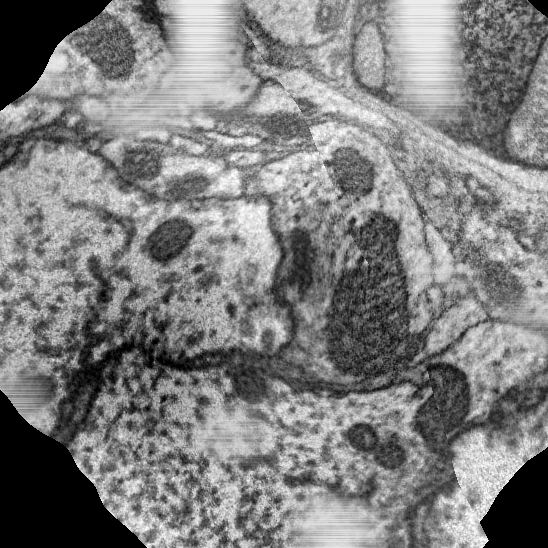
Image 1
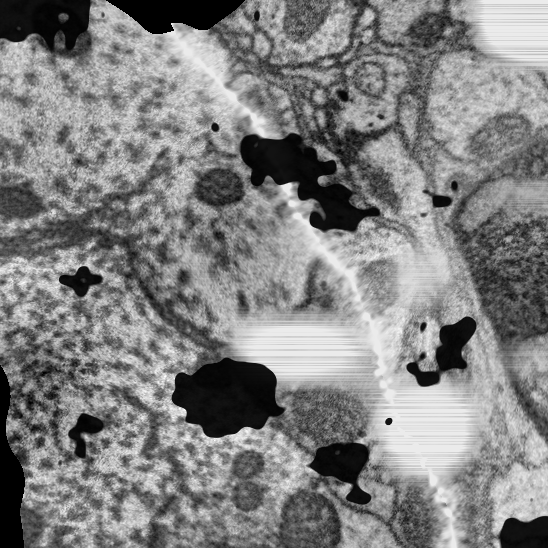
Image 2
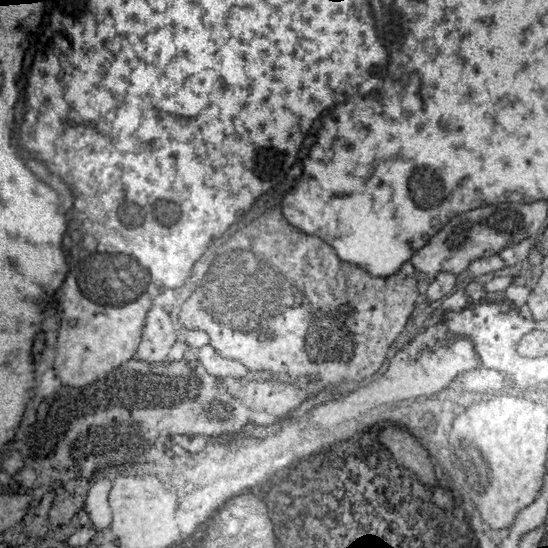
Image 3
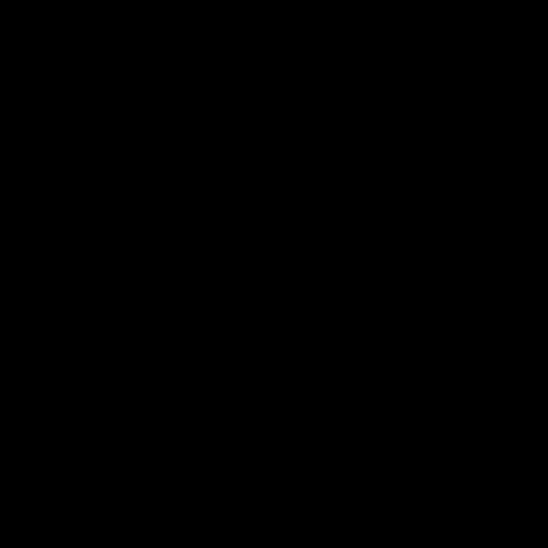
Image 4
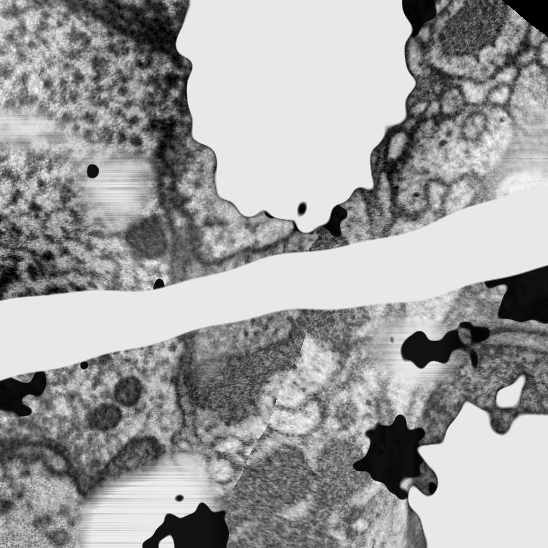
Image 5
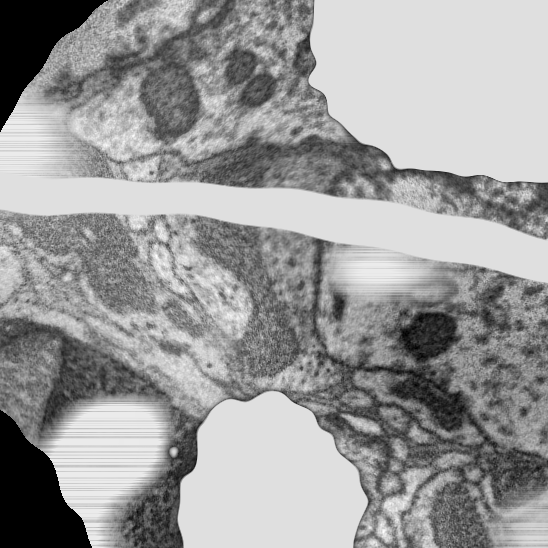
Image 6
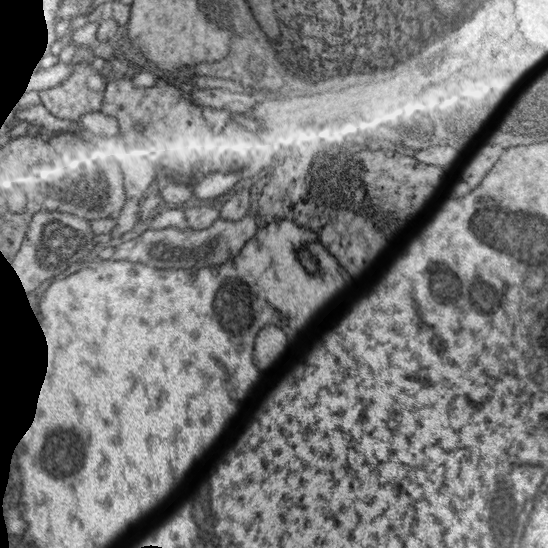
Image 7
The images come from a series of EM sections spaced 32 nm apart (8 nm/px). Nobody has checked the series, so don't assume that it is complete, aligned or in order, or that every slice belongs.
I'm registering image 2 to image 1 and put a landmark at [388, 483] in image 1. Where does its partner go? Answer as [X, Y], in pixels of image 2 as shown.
[224, 512]

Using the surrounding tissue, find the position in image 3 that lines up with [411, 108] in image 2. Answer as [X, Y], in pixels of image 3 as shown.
[502, 382]

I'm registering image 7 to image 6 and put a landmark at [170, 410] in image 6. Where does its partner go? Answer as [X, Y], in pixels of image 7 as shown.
[353, 68]

